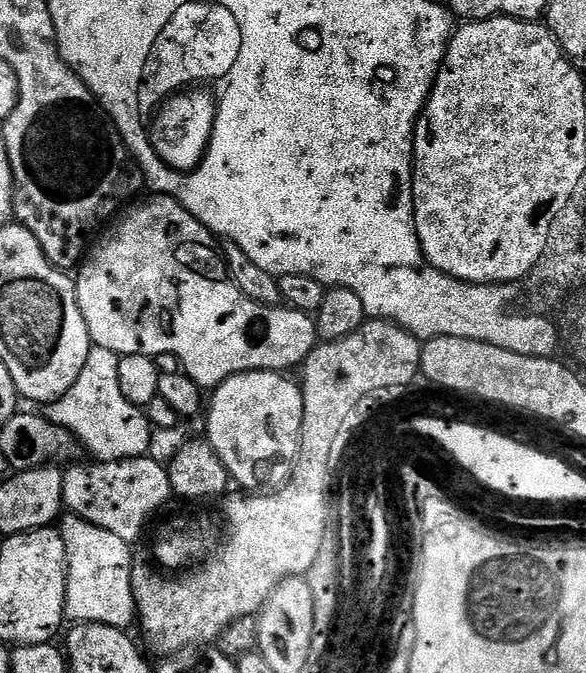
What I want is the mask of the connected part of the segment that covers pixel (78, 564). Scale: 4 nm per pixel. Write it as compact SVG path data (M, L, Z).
M79 517L66 518L60 525L67 556L65 617L75 623L102 623L131 629L137 617L137 605L131 590L134 573L131 545L122 537Z

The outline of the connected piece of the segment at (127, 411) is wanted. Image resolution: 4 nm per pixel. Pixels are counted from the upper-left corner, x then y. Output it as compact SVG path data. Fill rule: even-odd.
M93 347L86 358L86 366L82 366L82 374L78 374L78 382L70 386L61 400L52 401L46 408L46 418L51 424L67 428L101 461L146 456L152 444L154 425L151 420L142 418L141 409L131 404L126 394L122 394L122 386L118 382L119 365L120 357L116 353Z

